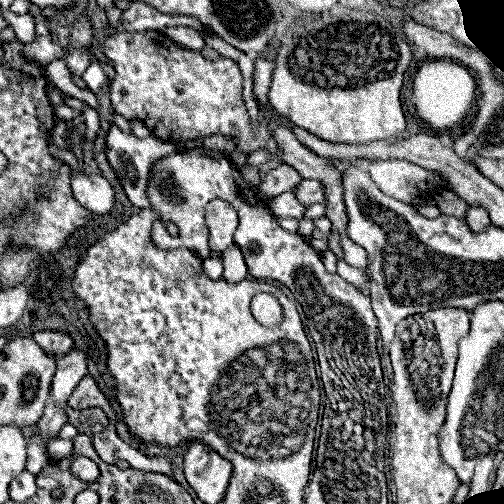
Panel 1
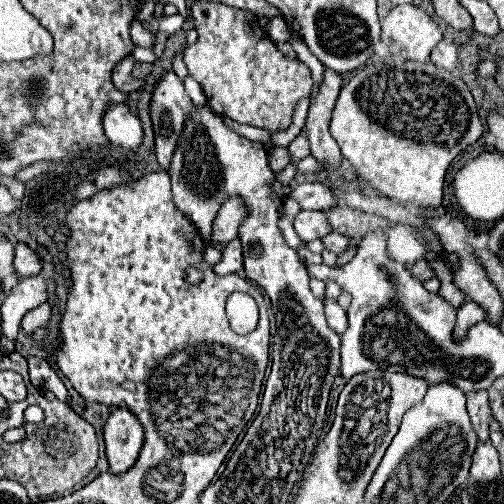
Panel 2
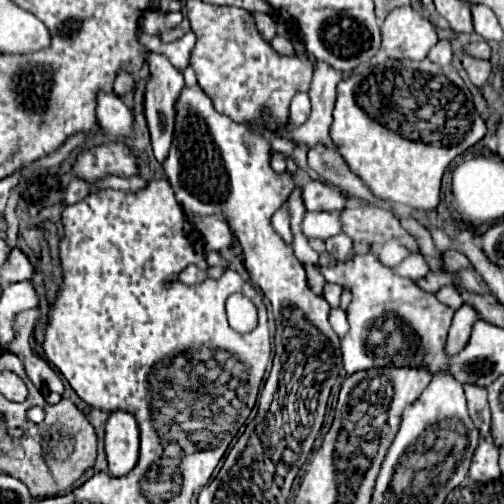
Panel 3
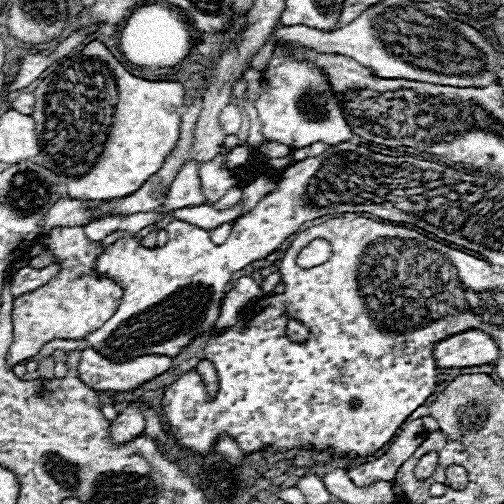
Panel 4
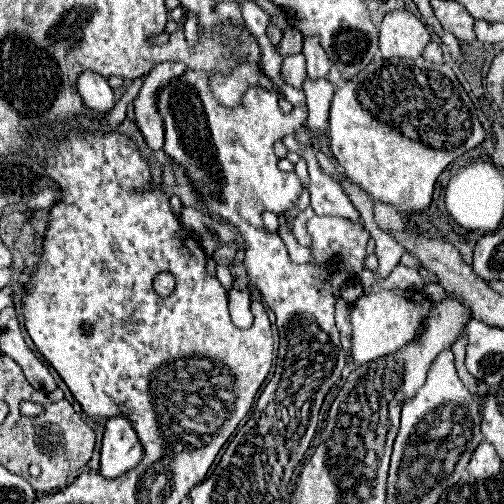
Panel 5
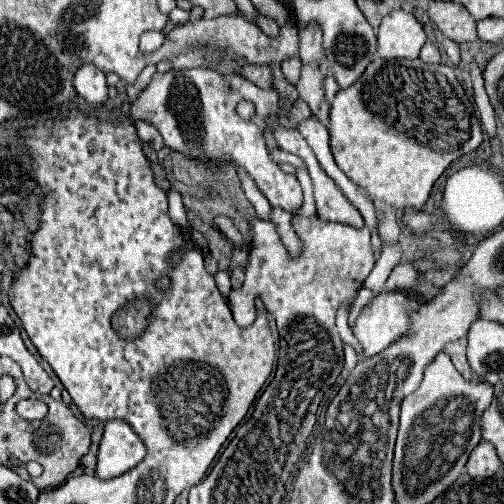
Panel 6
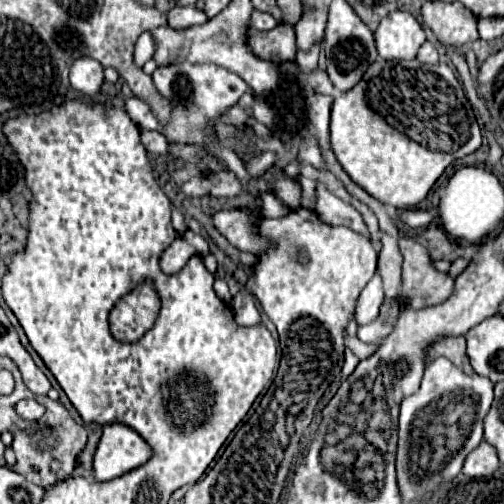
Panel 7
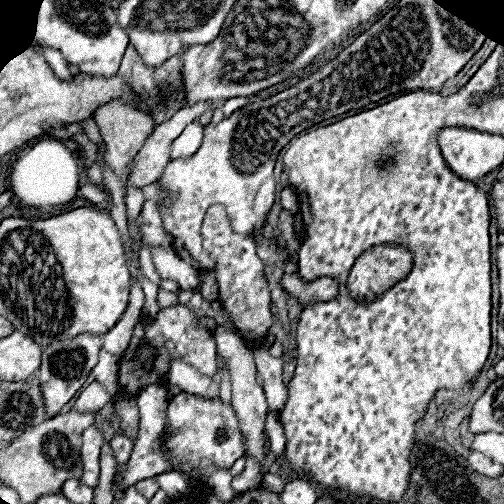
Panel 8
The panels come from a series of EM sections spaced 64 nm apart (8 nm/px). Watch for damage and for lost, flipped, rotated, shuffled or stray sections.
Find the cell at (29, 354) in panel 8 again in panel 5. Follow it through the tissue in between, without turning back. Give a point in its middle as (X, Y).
(402, 36)

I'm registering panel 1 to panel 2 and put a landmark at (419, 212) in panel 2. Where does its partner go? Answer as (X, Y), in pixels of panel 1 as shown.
(389, 149)

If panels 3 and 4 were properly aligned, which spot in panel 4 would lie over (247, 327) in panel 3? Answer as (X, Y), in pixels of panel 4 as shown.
(327, 244)

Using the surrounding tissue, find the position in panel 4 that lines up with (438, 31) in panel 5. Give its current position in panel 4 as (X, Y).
(3, 106)

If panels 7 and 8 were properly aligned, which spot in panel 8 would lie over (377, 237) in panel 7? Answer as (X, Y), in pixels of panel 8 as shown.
(138, 198)

